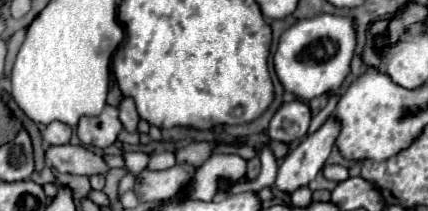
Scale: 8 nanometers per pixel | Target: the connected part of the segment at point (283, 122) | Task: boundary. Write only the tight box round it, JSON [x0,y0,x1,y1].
[269,101,311,143]

